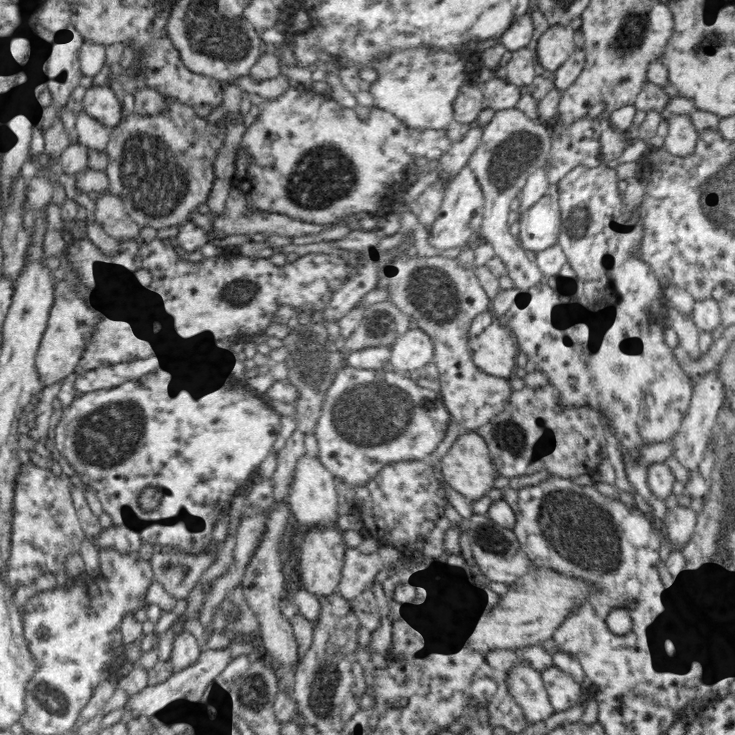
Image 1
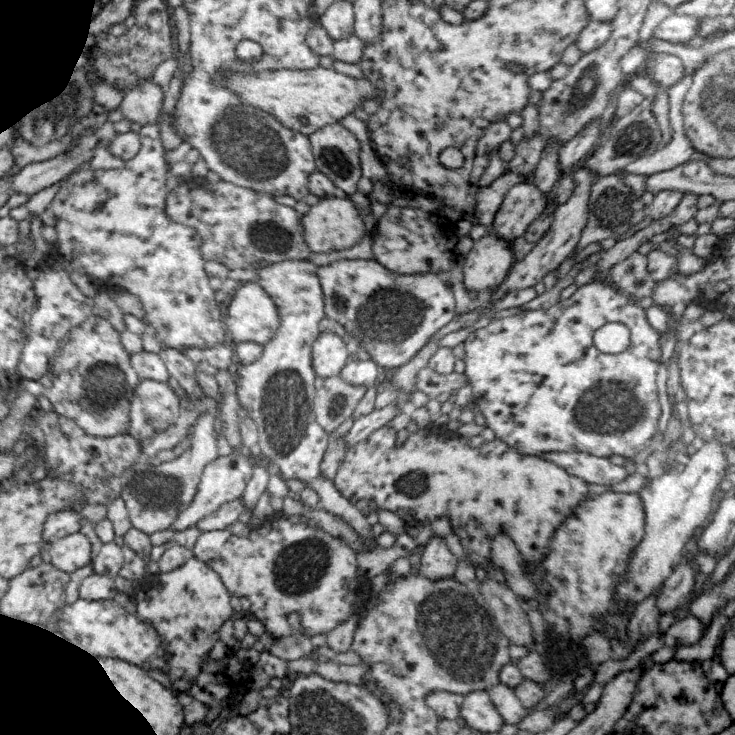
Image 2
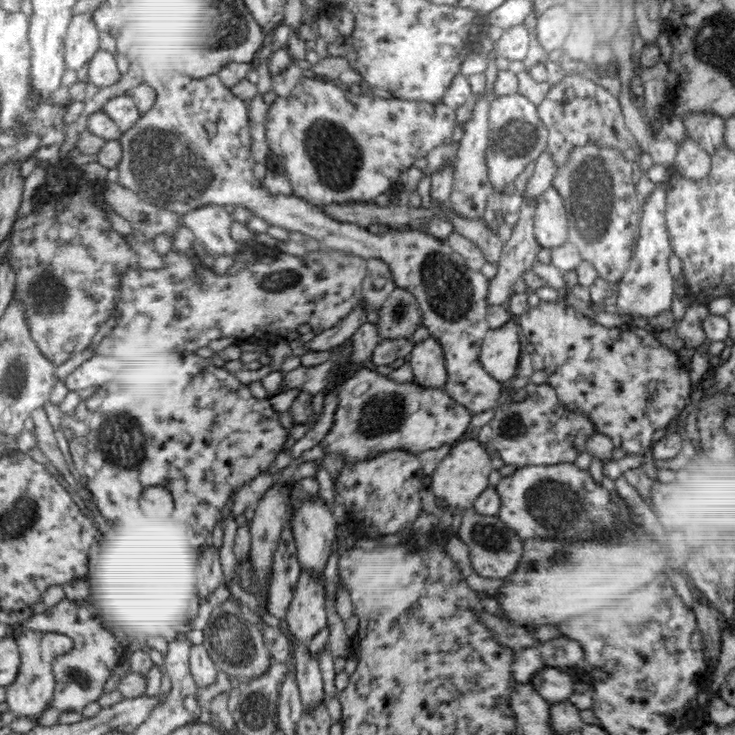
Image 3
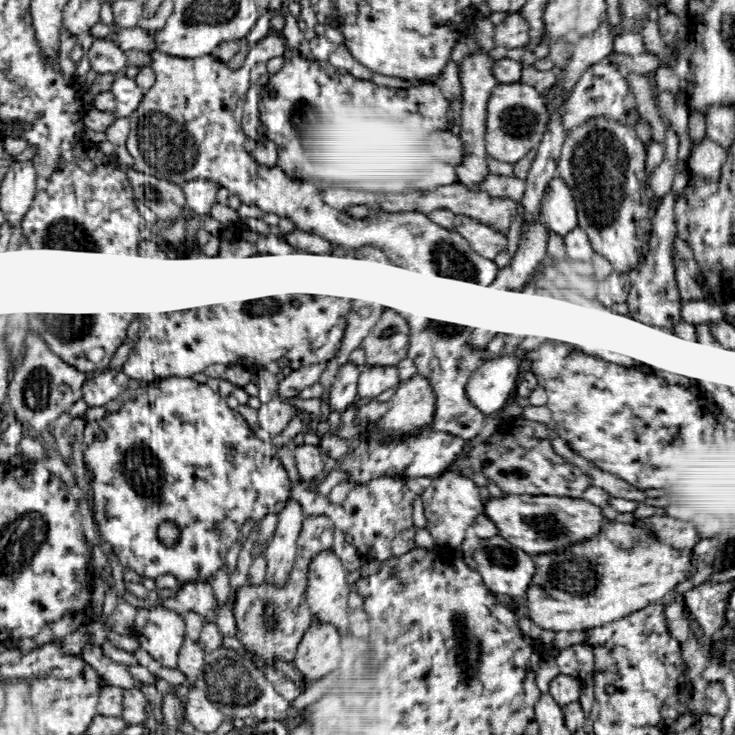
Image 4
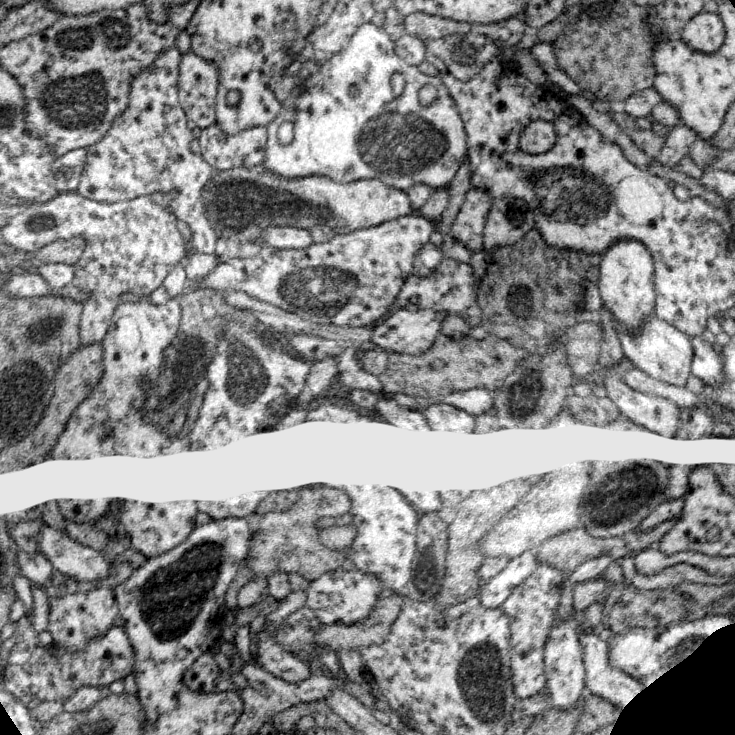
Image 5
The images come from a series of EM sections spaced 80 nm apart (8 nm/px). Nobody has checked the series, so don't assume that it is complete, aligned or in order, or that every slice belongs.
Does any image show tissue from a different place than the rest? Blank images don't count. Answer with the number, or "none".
5

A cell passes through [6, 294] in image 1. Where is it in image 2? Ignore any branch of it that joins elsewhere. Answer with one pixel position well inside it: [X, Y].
[671, 593]

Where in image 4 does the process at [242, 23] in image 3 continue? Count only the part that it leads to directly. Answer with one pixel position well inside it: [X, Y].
[204, 14]

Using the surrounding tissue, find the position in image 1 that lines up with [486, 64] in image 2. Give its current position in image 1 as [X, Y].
[418, 697]

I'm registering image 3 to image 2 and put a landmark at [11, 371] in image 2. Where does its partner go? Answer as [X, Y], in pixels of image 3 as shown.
[670, 180]

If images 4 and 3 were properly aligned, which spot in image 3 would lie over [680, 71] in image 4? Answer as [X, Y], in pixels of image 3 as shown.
[662, 92]

